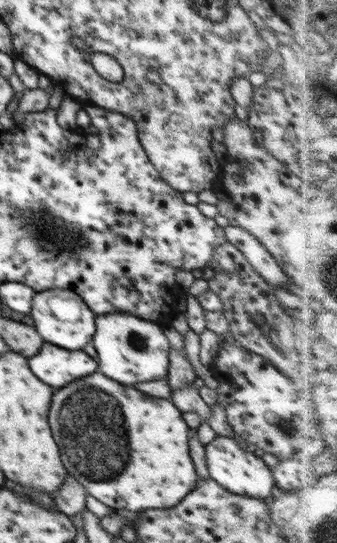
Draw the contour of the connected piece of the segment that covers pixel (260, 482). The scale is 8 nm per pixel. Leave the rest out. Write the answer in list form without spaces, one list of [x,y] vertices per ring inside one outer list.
[[[216,436],[214,440],[205,445],[206,465],[210,477],[224,489],[246,497],[269,500],[276,491],[276,483],[271,468],[262,458],[238,446],[237,437]]]

